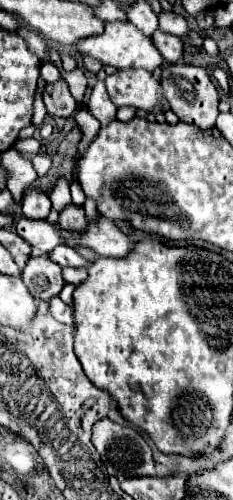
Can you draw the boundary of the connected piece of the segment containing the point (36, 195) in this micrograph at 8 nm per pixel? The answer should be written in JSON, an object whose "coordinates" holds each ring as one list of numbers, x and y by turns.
{"coordinates":[[30,186,22,194,22,212,28,218,46,218,50,212,50,198,36,186]]}

